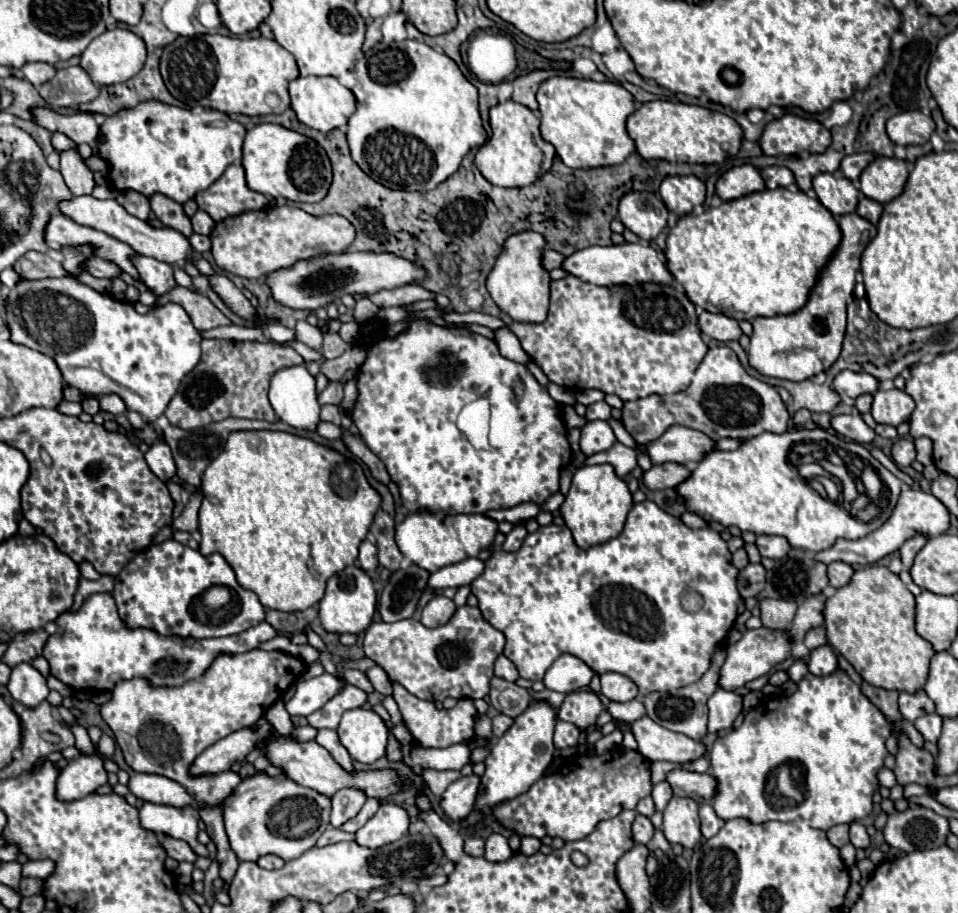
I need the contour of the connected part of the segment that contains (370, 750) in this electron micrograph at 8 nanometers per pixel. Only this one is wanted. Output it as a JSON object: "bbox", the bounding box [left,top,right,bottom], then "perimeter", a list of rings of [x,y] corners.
{"bbox":[336,708,390,764],"perimeter":[[[356,708],[344,712],[336,732],[342,746],[358,762],[372,764],[386,754],[390,730],[384,720],[370,708]]]}

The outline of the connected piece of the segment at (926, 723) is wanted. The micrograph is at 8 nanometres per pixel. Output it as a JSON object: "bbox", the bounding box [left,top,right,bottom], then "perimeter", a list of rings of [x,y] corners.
{"bbox":[914,714,942,742],"perimeter":[[[926,714],[926,716],[918,718],[914,722],[914,726],[924,736],[924,740],[936,742],[940,736],[940,730],[942,730],[942,718],[938,714]]]}

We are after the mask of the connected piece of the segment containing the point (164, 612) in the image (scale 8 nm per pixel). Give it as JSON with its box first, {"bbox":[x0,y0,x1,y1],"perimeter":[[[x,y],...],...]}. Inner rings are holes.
{"bbox":[112,538,264,638],"perimeter":[[[168,538],[160,544],[154,544],[146,550],[142,550],[140,554],[136,554],[124,568],[122,572],[116,576],[114,580],[114,590],[112,596],[116,600],[118,606],[118,614],[122,616],[122,622],[128,628],[146,628],[152,632],[158,632],[162,636],[190,636],[190,638],[224,638],[224,636],[234,636],[240,634],[248,628],[252,628],[254,624],[260,624],[264,620],[264,606],[258,602],[258,596],[250,590],[244,590],[234,576],[234,570],[230,568],[230,564],[220,556],[220,554],[210,554],[210,556],[202,556],[198,550],[192,550],[180,542],[176,542],[174,538]],[[212,586],[226,586],[232,592],[232,602],[210,610],[204,604],[204,592]]]}

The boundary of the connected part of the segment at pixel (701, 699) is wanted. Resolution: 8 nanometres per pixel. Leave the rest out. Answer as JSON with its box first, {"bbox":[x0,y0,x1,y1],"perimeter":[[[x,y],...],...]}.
{"bbox":[642,646,726,740],"perimeter":[[[720,646],[720,648],[716,648],[716,652],[712,656],[710,670],[696,684],[690,684],[690,686],[684,686],[684,688],[678,688],[678,690],[670,690],[670,692],[652,692],[652,694],[644,696],[642,704],[646,708],[646,716],[650,716],[662,728],[668,728],[672,732],[680,732],[680,734],[684,734],[688,738],[694,738],[694,740],[702,740],[706,736],[706,720],[708,720],[706,702],[718,688],[718,684],[716,684],[718,668],[722,666],[724,658],[726,658],[726,650],[724,650],[724,646]]]}

